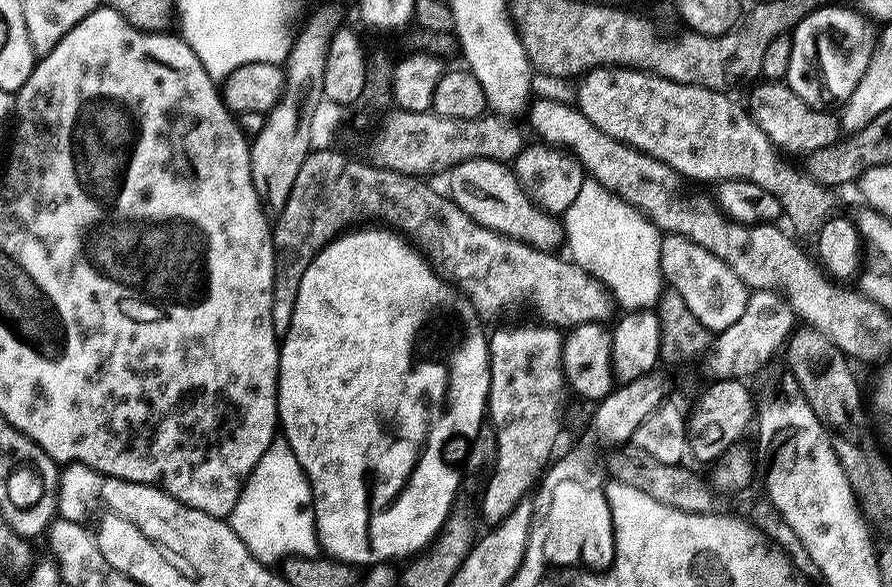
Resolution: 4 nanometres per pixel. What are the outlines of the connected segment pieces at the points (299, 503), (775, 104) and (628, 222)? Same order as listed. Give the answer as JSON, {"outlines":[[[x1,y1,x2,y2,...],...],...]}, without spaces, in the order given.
{"outlines":[[[273,440,266,454,262,454,262,458,256,463,256,469,244,482,244,489,241,490,238,502,234,506,230,523,236,537,261,562,280,562,293,554,317,555,312,487,308,484,308,478,287,440]],[[775,80,760,82,760,85,749,94,746,108,757,126,768,135,770,142,776,145,781,153,805,152,805,154,811,154,837,143,838,138,836,138,836,134,839,135,840,132,837,117,835,115,832,117,831,111,810,107,802,98,798,98,798,94,794,94,794,90,789,88,787,83]],[[585,179,578,198,562,214,564,239,569,248,571,259,582,270,586,270,594,279,599,280,608,289,613,301,621,304,624,310,646,310,659,301,666,281,662,271,662,233,634,205,628,204,606,190,594,179]]]}

